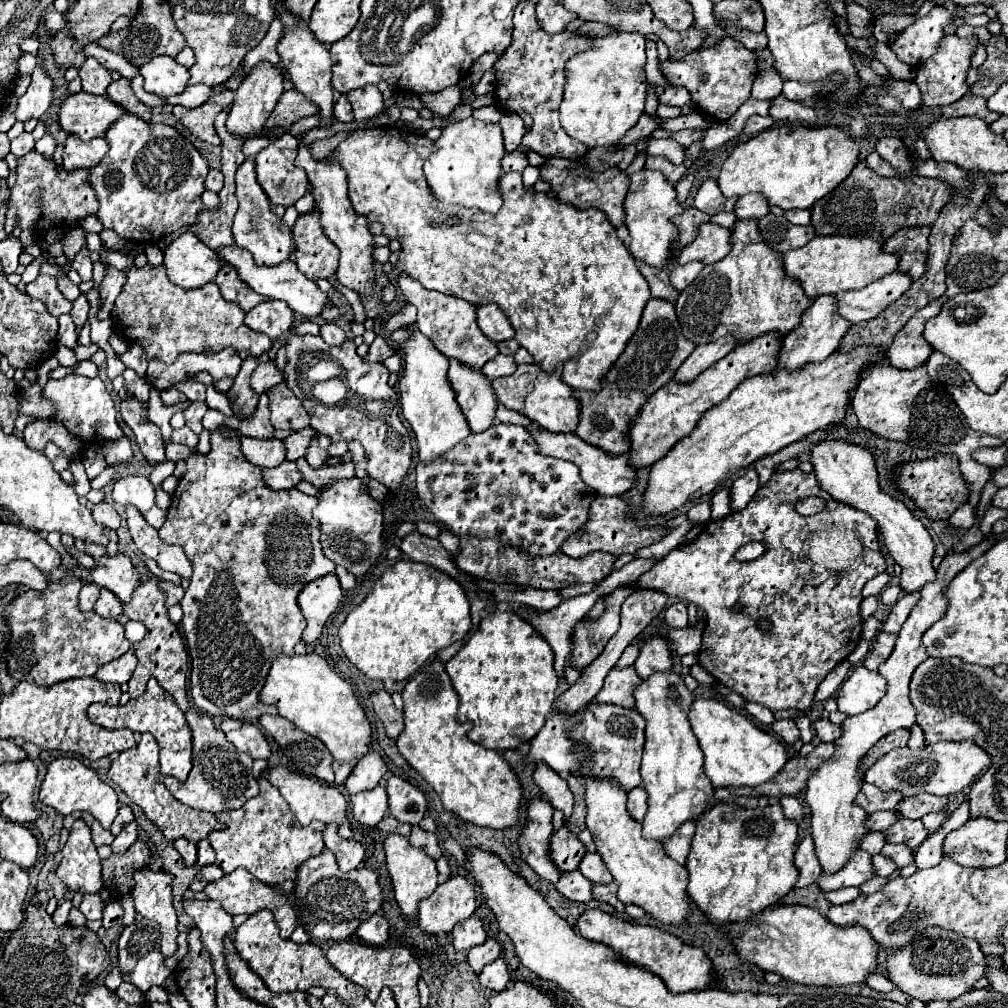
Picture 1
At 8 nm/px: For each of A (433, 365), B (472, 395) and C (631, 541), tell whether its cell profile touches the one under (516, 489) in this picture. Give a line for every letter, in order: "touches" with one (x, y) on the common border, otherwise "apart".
A: touches (446, 450)
B: touches (485, 430)
C: touches (581, 524)

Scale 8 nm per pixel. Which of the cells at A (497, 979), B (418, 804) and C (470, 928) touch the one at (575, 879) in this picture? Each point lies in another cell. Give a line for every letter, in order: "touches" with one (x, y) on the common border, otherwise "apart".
A: apart
B: apart
C: apart

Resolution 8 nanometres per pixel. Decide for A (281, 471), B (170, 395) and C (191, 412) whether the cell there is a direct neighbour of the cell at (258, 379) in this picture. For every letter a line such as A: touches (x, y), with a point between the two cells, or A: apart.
A: apart
B: apart
C: apart

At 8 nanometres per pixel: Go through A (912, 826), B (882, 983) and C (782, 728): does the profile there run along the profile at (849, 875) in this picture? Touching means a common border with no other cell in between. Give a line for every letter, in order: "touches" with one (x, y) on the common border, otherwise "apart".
A: apart
B: apart
C: apart

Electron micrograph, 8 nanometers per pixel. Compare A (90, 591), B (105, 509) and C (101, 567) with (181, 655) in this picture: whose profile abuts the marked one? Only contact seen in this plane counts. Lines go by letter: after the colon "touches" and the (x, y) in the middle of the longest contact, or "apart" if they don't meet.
A: apart
B: apart
C: touches (131, 595)

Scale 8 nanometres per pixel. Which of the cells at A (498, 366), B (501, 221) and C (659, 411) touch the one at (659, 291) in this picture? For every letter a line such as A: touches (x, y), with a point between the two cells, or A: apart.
A: apart
B: touches (645, 279)
C: apart

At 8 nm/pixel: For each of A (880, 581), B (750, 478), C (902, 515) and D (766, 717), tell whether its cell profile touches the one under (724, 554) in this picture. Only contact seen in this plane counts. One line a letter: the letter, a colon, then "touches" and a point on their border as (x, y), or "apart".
A: touches (867, 581)
B: touches (748, 503)
C: touches (845, 503)
D: touches (761, 705)

